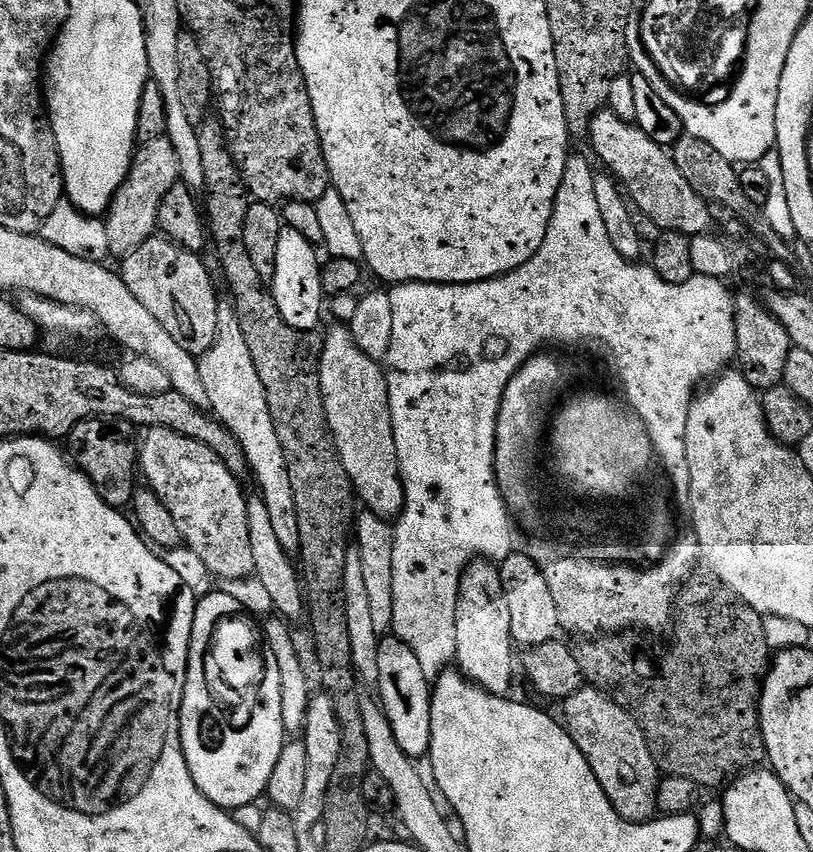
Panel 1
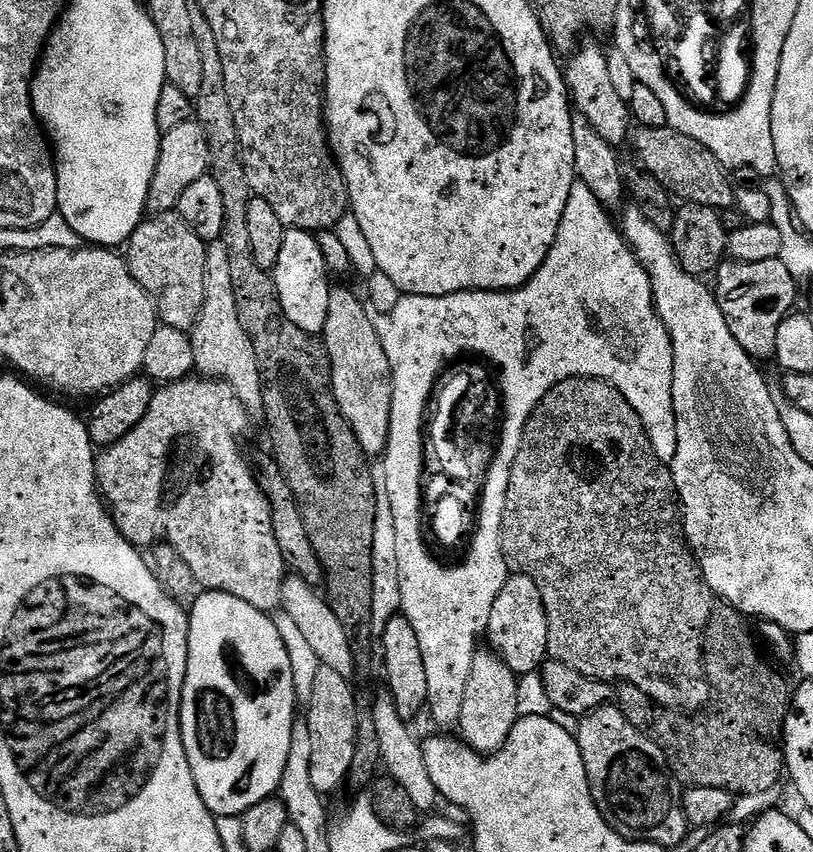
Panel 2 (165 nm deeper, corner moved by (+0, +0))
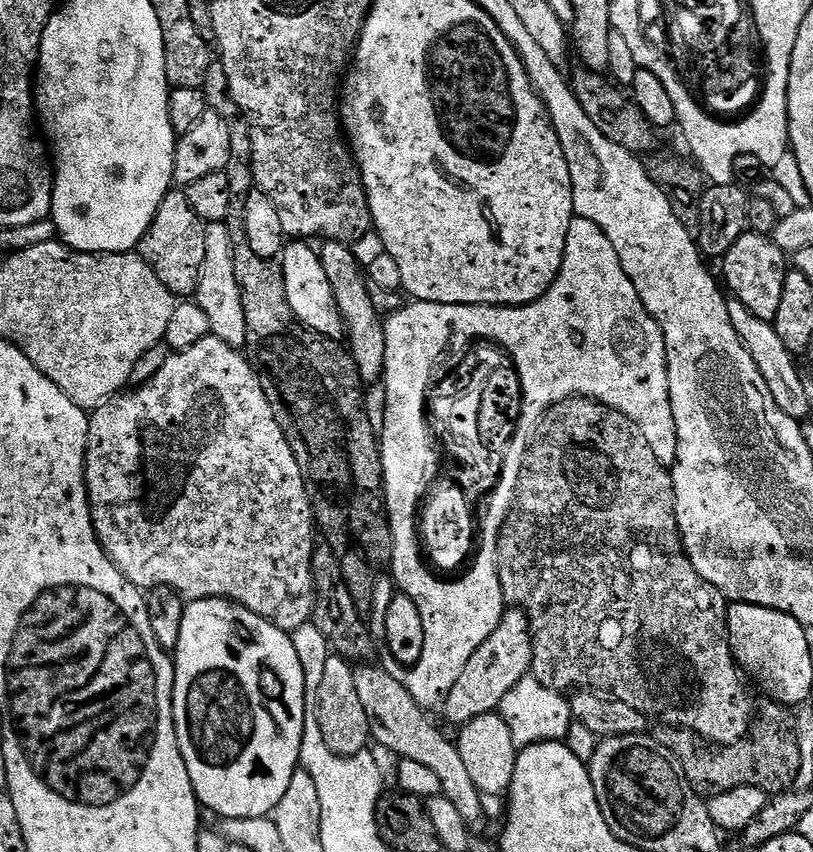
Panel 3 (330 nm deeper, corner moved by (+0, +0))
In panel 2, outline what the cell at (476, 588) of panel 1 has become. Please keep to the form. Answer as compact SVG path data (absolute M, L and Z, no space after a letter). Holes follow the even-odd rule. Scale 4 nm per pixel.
M491 650L477 651L470 666L470 678L462 698L462 714L458 725L459 735L475 752L491 754L510 738L516 721L520 719L520 693L522 684L518 677L506 666L502 657Z

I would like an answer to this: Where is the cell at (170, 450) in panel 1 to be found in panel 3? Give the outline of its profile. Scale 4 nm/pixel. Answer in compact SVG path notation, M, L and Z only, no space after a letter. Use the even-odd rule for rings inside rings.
M217 336L202 338L194 346L181 352L172 352L166 358L166 366L150 378L150 382L125 390L113 396L101 408L91 413L88 422L88 449L84 455L84 481L88 487L88 505L92 511L92 525L104 552L114 562L114 566L134 587L141 590L153 588L173 588L185 601L193 600L230 600L240 604L246 610L268 620L278 630L291 634L298 626L312 619L316 587L312 573L312 556L318 547L318 529L316 518L312 514L312 503L306 494L306 482L282 434L282 426L270 410L266 390L252 369L252 362L243 351L231 348Z

